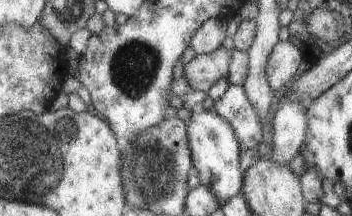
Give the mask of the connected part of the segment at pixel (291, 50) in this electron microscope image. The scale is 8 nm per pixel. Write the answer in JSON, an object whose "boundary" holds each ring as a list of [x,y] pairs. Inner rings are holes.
{"boundary":[[[288,40],[276,42],[264,65],[264,76],[270,89],[278,90],[288,83],[304,59],[304,55],[292,42]]]}

